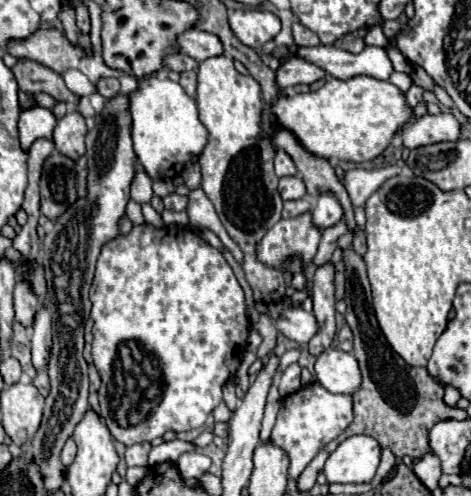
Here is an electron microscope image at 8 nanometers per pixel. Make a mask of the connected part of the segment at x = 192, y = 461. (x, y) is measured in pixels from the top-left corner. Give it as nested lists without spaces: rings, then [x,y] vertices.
[[[194,450],[194,452],[186,452],[186,454],[182,454],[182,456],[176,460],[176,466],[178,466],[180,476],[182,476],[184,480],[202,476],[204,472],[208,472],[210,464],[212,464],[212,460],[210,460],[208,456],[204,456],[204,454],[196,452],[196,450]]]

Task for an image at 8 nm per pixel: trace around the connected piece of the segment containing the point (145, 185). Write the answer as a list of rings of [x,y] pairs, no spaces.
[[[136,164],[136,178],[130,186],[130,194],[132,194],[132,200],[138,204],[150,204],[150,200],[152,200],[152,180],[142,170],[140,164]]]

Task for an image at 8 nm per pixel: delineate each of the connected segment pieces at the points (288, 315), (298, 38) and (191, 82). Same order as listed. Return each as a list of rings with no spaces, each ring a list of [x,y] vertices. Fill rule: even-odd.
[[[284,308],[274,324],[278,332],[282,332],[286,338],[300,342],[300,344],[310,342],[310,338],[318,332],[314,314],[302,308]]]
[[[296,22],[292,26],[292,32],[294,32],[294,42],[298,46],[318,46],[320,44],[320,38],[312,30],[304,28],[300,22]]]
[[[196,70],[180,72],[180,86],[186,90],[188,96],[196,96]]]

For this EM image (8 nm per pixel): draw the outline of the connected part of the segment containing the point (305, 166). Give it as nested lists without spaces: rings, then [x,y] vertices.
[[[276,130],[274,136],[272,136],[272,144],[274,144],[274,148],[282,148],[294,160],[294,164],[298,168],[298,174],[304,180],[310,196],[316,198],[324,192],[332,192],[340,200],[340,204],[344,208],[344,222],[348,224],[348,230],[352,232],[354,226],[356,226],[354,212],[352,212],[352,202],[348,200],[348,192],[340,184],[340,180],[338,180],[334,168],[330,166],[330,162],[324,160],[324,158],[316,158],[310,152],[306,152],[288,130]]]

